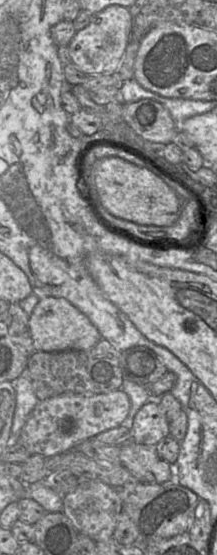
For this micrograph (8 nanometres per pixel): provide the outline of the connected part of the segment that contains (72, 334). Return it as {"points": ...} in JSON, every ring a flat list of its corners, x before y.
{"points":[[64,298,41,299,29,316,28,329,35,351,84,351,91,349,102,339,89,318]]}

